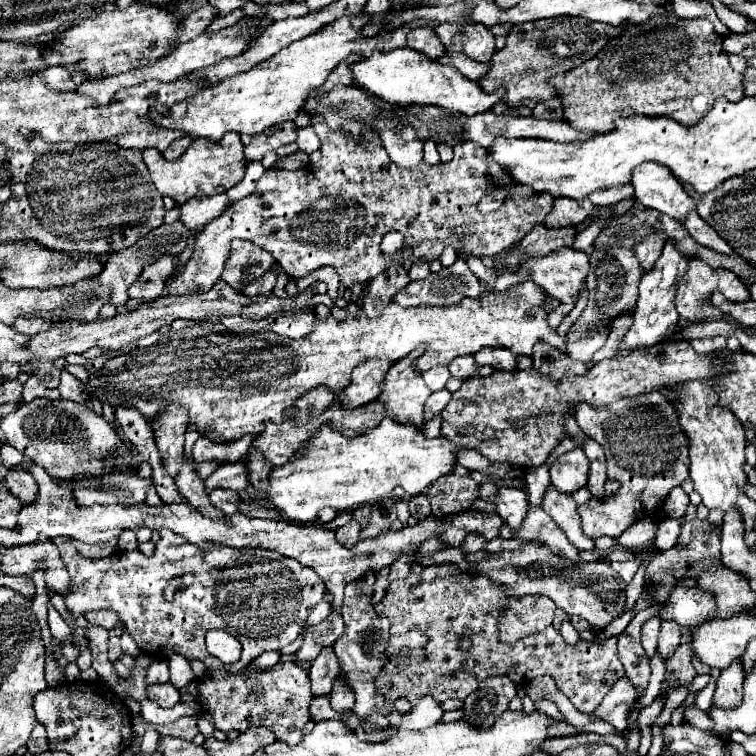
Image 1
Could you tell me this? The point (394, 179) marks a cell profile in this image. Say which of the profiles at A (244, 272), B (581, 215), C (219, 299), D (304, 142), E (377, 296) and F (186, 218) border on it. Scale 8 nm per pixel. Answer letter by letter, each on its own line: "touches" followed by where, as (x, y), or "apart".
A: touches (249, 241)
B: touches (550, 211)
C: touches (195, 293)
D: touches (317, 135)
E: touches (385, 272)
F: touches (218, 215)

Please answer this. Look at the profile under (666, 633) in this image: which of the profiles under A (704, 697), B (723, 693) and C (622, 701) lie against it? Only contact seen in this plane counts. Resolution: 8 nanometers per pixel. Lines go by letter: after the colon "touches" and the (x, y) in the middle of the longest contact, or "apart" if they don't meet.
A: apart
B: apart
C: apart

